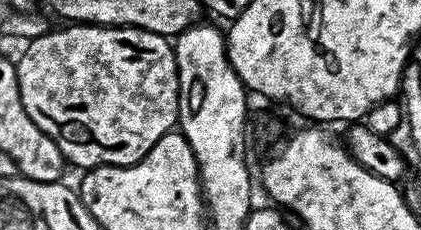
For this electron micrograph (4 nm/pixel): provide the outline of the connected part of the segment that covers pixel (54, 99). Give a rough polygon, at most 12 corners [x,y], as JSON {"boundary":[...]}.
{"boundary":[[66,24],[16,58],[71,167],[131,166],[178,124],[173,45]]}

